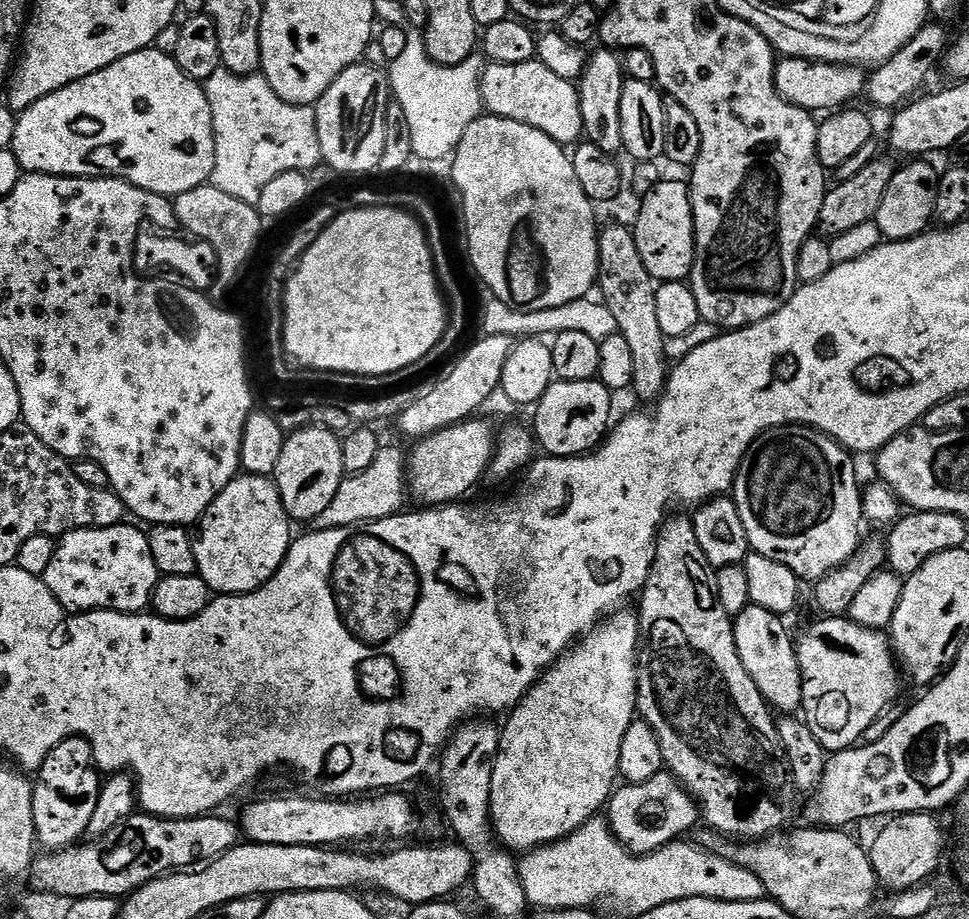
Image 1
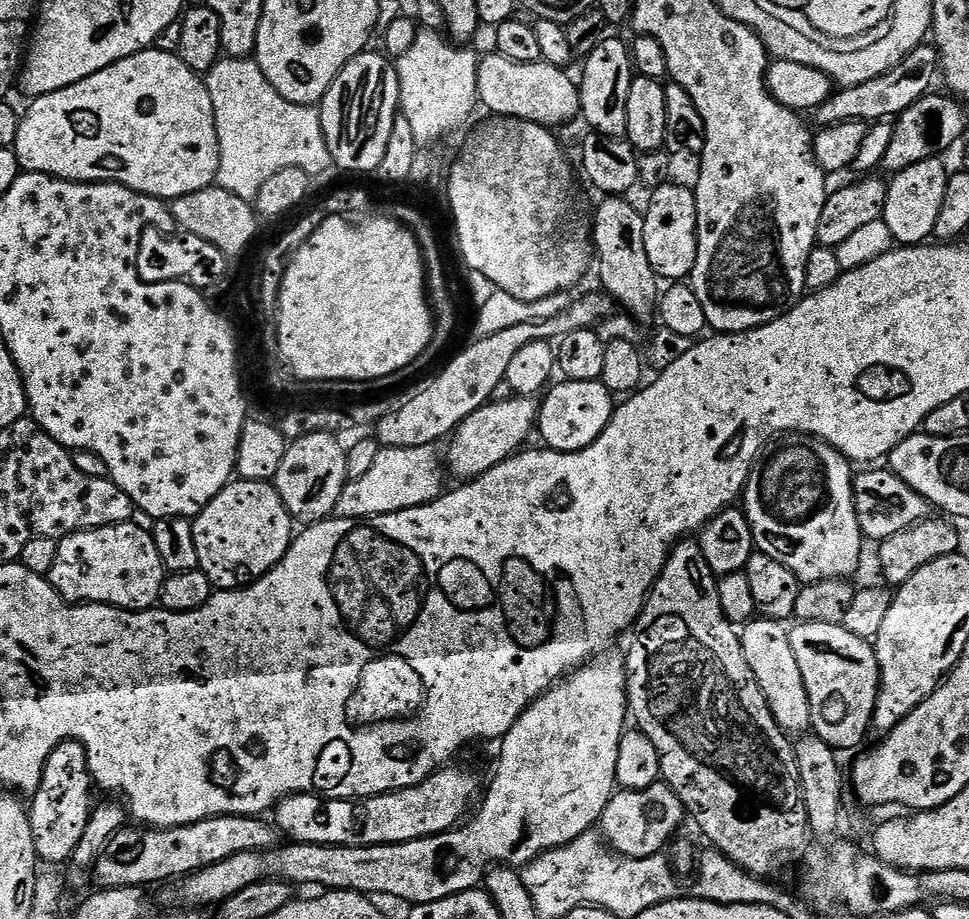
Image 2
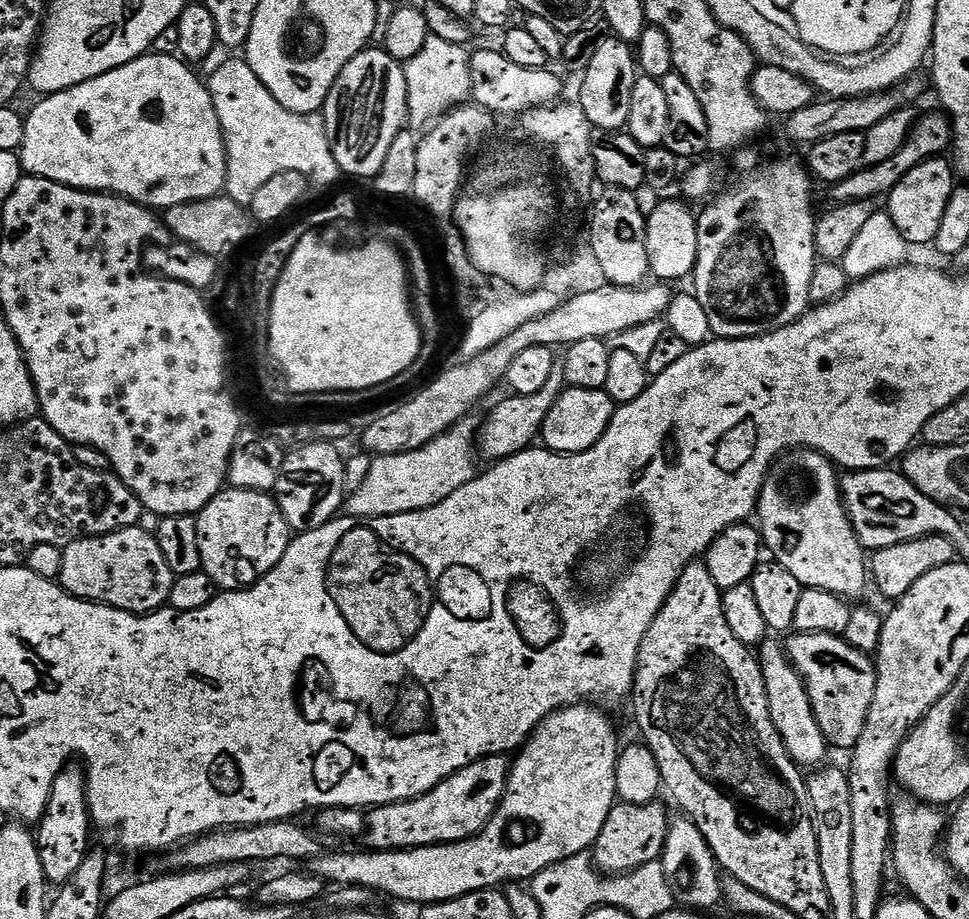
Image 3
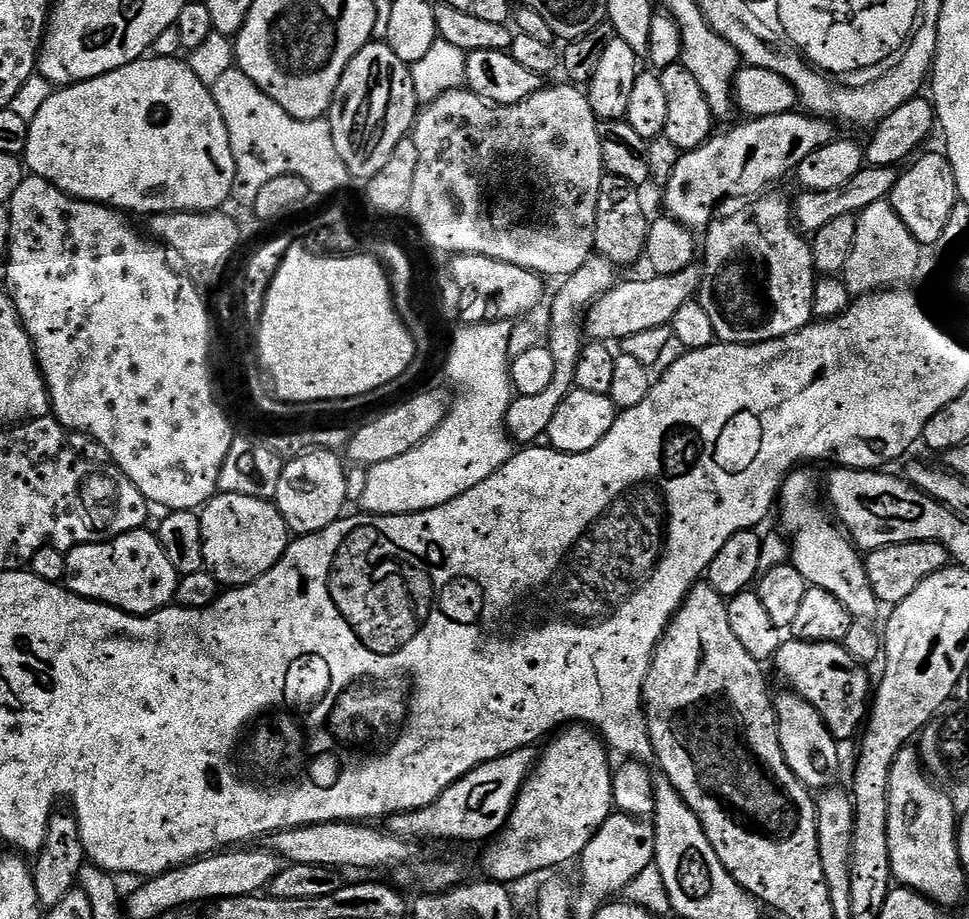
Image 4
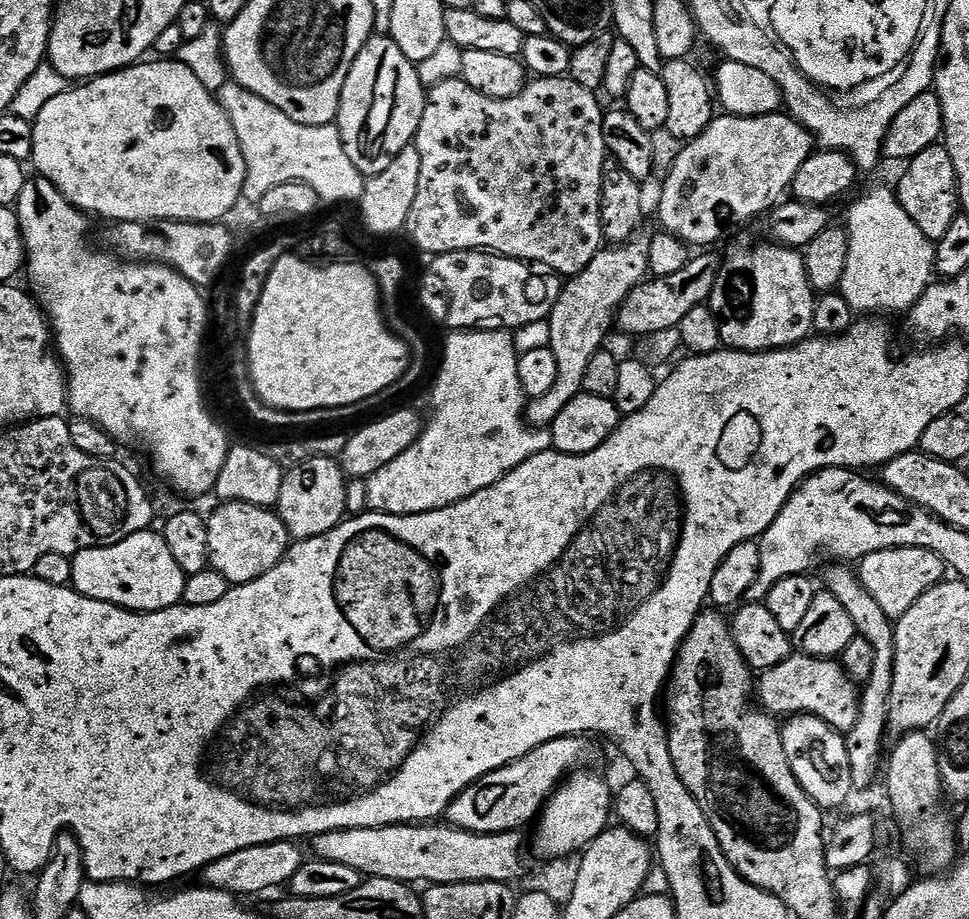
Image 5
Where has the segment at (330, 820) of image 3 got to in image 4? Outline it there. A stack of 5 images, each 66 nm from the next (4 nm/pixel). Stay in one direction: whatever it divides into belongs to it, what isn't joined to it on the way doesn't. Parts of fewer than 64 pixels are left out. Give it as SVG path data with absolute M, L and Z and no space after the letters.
M535 747L519 748L516 752L506 754L502 758L494 758L454 782L434 802L425 808L413 812L398 812L390 820L390 831L393 836L401 836L403 840L419 842L419 840L484 840L488 842L508 823L508 816L516 804L516 795L528 779L536 761L538 752Z

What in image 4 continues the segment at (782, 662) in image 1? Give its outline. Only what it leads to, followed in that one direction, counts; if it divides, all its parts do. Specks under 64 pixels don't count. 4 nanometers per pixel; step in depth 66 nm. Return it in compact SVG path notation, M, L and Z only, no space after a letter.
M784 690L780 697L778 695L775 697L774 707L782 754L790 770L794 770L796 777L809 790L833 787L837 783L836 775L840 772L841 745L824 724L824 719L818 714L818 710L814 710L810 702L788 690Z

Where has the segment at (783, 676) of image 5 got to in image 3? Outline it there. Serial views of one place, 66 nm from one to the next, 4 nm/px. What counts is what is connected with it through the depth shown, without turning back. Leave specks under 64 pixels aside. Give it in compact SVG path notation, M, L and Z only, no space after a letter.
M796 632L788 638L788 659L800 671L824 739L833 749L850 750L858 742L858 734L862 734L862 726L868 717L870 702L874 702L876 665L873 657L850 646L844 641L843 635Z

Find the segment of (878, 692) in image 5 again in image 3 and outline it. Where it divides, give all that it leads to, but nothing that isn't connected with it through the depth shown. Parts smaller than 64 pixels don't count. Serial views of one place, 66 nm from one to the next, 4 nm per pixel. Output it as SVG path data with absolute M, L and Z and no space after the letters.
M792 450L787 454L780 457L775 464L772 465L768 477L764 479L764 485L760 491L760 497L756 503L756 510L754 513L755 519L760 519L758 523L758 531L760 538L765 549L768 548L772 551L771 559L775 563L786 566L786 570L790 570L790 574L794 574L794 578L798 578L798 582L805 588L817 588L818 590L826 590L830 594L839 596L849 602L855 601L855 596L860 596L864 592L864 587L869 587L870 584L870 568L866 563L866 549L860 543L860 539L856 537L854 526L850 522L847 512L844 511L844 497L840 494L840 481L841 477L838 473L837 465L833 464L827 456L822 455L820 452L811 450Z

